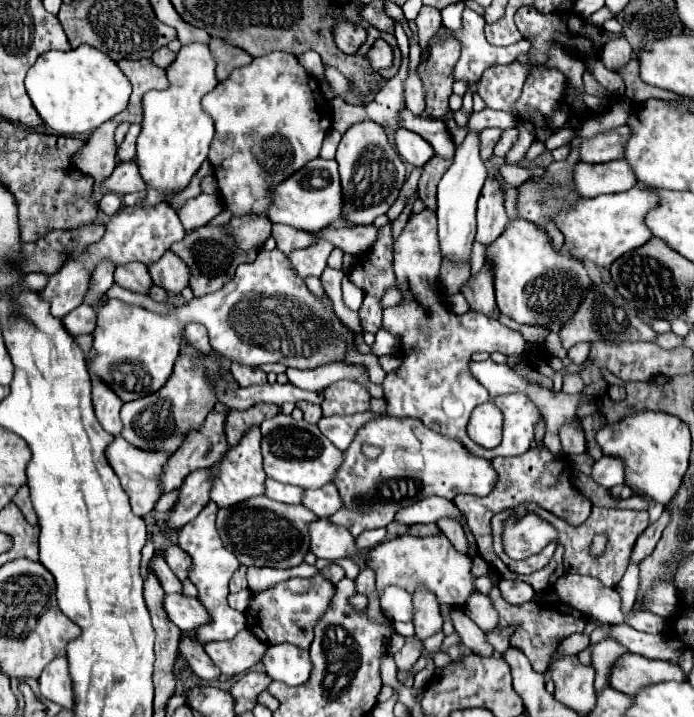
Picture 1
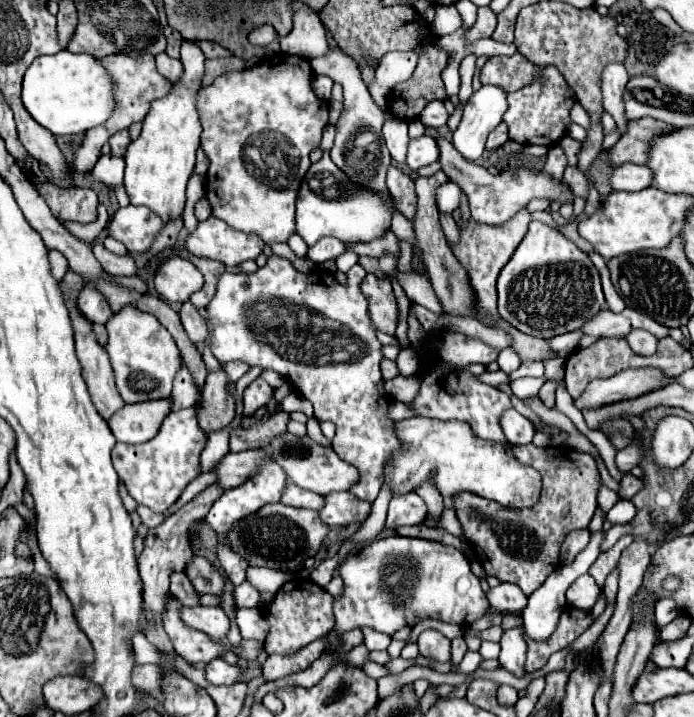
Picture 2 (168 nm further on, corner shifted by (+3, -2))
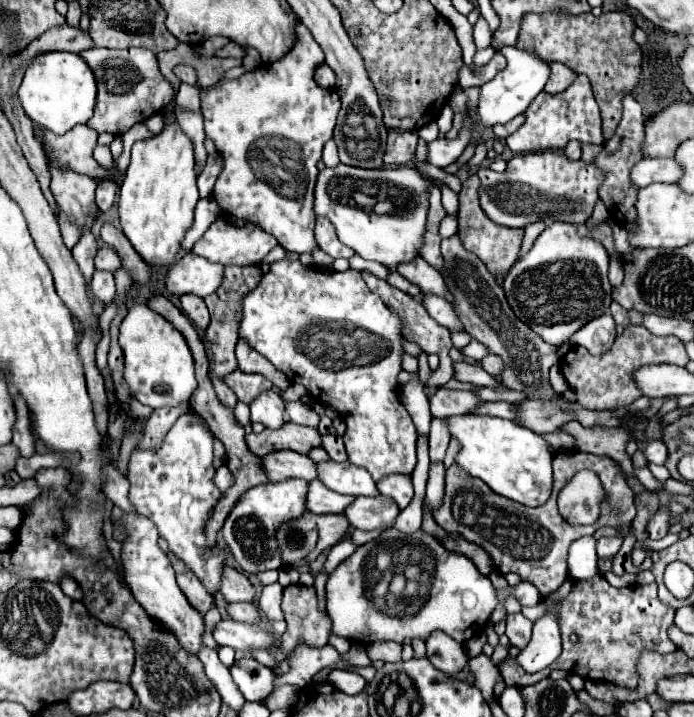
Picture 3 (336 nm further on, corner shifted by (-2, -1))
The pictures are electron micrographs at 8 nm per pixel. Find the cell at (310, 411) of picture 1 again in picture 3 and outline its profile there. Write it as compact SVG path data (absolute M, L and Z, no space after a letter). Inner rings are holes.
M321 435L321 445L323 445L323 449L329 453L329 457L333 461L347 461L347 453L345 453L345 445L343 445L341 437Z

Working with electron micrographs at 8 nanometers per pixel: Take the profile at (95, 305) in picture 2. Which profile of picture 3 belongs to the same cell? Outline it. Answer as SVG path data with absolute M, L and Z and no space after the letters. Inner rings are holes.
M95 271L93 273L93 279L89 283L89 291L91 295L101 303L101 305L109 305L113 299L115 299L115 279L113 279L113 273L107 273L107 271Z

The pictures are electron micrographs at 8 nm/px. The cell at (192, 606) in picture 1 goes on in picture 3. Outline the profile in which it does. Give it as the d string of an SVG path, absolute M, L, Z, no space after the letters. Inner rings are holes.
M221 619L213 629L213 637L219 645L231 645L233 649L241 649L245 653L251 647L267 649L275 641L275 637L261 625L239 623L233 619Z

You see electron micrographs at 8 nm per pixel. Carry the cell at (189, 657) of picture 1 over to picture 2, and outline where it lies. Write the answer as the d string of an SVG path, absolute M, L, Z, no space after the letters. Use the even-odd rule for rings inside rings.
M216 658L210 664L206 664L206 678L216 686L234 686L236 682L242 680L242 670Z

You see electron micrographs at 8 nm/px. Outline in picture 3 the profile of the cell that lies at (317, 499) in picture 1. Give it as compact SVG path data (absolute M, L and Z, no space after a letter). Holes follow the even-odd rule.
M385 495L375 497L355 497L351 505L347 505L343 513L353 529L385 529L391 527L395 517L399 515L399 507Z

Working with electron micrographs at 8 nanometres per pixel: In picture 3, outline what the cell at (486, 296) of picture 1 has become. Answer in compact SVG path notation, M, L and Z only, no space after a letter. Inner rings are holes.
M471 175L463 183L463 189L459 193L459 213L457 213L459 229L457 229L457 237L461 239L463 247L469 253L475 253L485 263L485 267L494 277L498 275L505 276L517 260L525 231L523 229L501 227L501 225L495 225L495 223L487 221L485 213L479 209L479 203L477 203L477 187L479 187L477 175Z

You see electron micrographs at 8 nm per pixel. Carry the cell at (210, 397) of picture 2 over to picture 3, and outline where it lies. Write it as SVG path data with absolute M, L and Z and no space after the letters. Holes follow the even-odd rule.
M227 265L223 269L223 281L219 285L219 289L205 299L205 305L211 313L211 323L205 331L205 351L211 355L209 359L209 373L219 379L225 381L225 377L229 373L233 373L237 369L237 359L235 359L235 345L237 345L237 329L239 329L239 301L243 299L243 293L251 291L253 285L257 285L261 281L261 269L257 265L251 267L233 267Z

